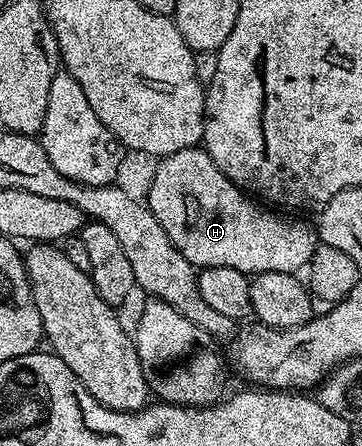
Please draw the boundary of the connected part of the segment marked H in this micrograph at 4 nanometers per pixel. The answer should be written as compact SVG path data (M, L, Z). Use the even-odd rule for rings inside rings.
M204 147L179 150L170 156L160 157L154 170L154 180L151 182L147 197L149 208L155 214L159 226L171 238L171 242L194 262L235 262L235 266L246 274L258 272L291 272L300 273L308 265L313 251L317 249L319 237L312 227L304 224L304 219L284 220L276 216L268 207L262 206L256 199L242 192L236 184L222 174L219 166L211 162Z

